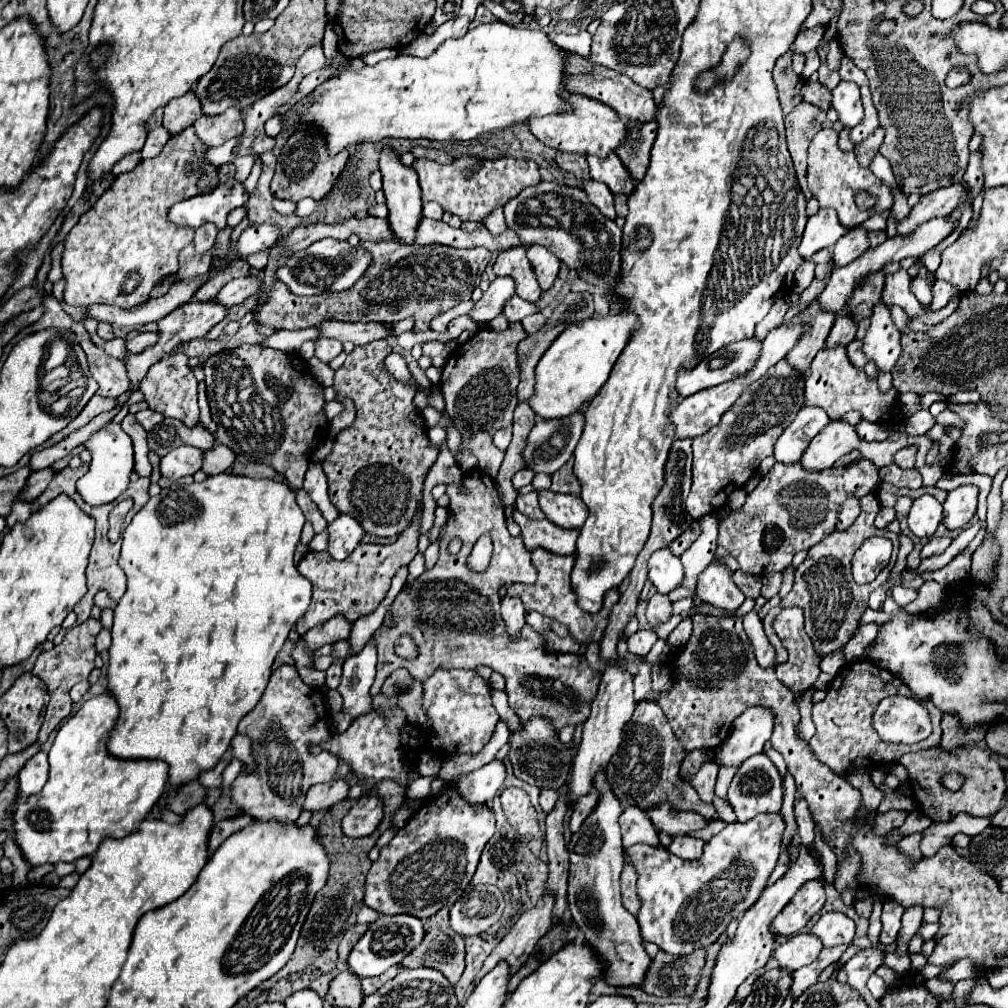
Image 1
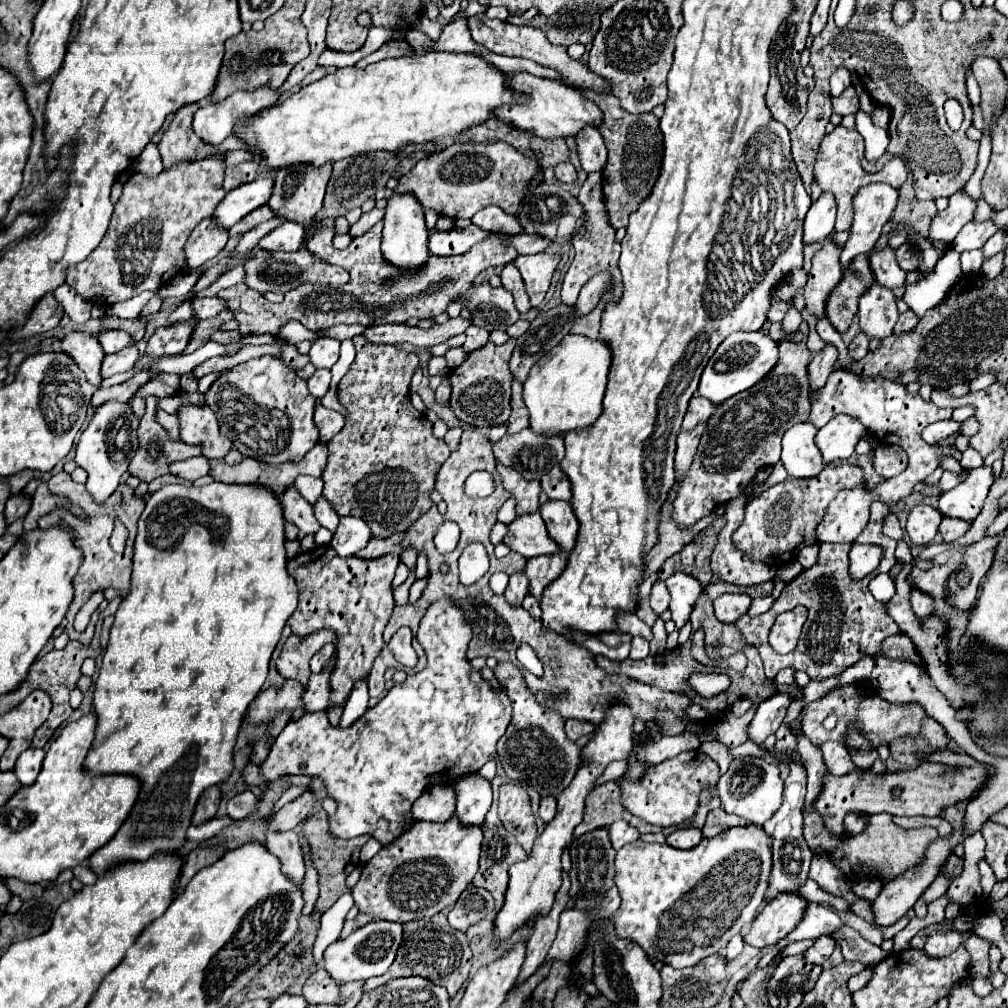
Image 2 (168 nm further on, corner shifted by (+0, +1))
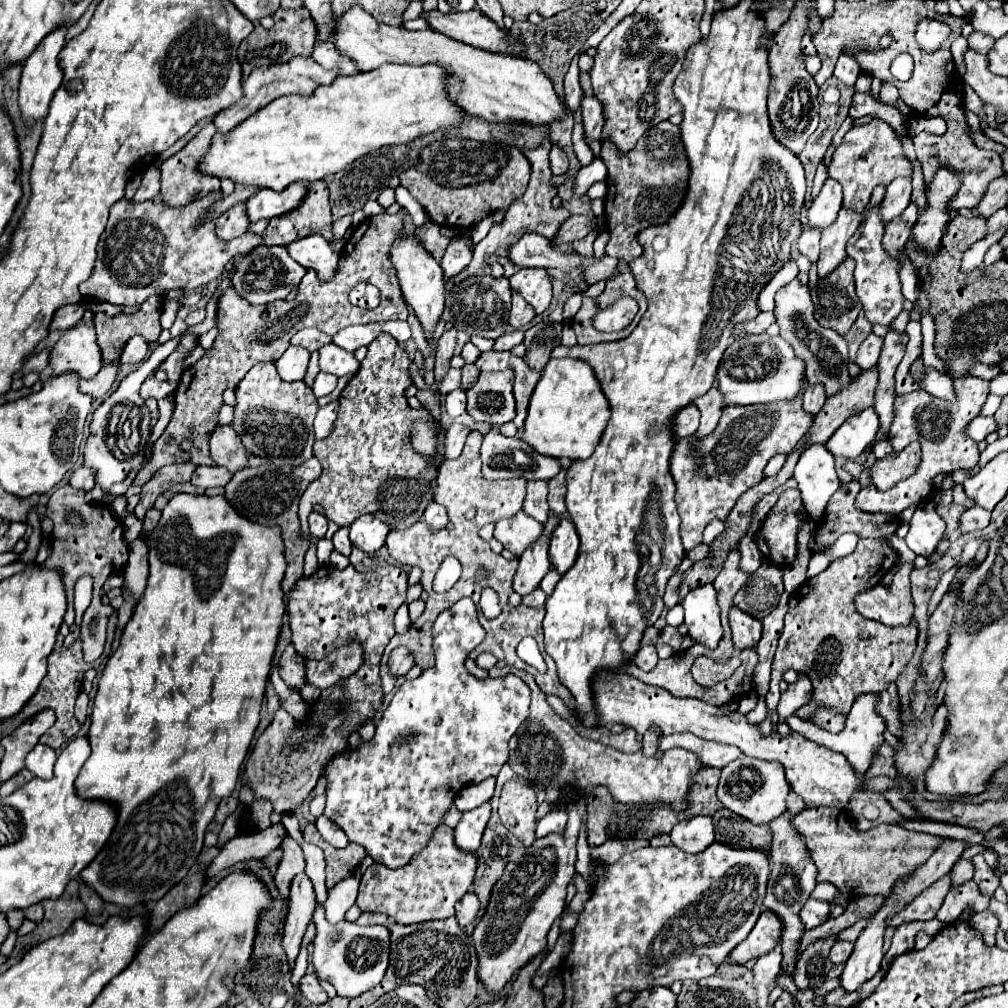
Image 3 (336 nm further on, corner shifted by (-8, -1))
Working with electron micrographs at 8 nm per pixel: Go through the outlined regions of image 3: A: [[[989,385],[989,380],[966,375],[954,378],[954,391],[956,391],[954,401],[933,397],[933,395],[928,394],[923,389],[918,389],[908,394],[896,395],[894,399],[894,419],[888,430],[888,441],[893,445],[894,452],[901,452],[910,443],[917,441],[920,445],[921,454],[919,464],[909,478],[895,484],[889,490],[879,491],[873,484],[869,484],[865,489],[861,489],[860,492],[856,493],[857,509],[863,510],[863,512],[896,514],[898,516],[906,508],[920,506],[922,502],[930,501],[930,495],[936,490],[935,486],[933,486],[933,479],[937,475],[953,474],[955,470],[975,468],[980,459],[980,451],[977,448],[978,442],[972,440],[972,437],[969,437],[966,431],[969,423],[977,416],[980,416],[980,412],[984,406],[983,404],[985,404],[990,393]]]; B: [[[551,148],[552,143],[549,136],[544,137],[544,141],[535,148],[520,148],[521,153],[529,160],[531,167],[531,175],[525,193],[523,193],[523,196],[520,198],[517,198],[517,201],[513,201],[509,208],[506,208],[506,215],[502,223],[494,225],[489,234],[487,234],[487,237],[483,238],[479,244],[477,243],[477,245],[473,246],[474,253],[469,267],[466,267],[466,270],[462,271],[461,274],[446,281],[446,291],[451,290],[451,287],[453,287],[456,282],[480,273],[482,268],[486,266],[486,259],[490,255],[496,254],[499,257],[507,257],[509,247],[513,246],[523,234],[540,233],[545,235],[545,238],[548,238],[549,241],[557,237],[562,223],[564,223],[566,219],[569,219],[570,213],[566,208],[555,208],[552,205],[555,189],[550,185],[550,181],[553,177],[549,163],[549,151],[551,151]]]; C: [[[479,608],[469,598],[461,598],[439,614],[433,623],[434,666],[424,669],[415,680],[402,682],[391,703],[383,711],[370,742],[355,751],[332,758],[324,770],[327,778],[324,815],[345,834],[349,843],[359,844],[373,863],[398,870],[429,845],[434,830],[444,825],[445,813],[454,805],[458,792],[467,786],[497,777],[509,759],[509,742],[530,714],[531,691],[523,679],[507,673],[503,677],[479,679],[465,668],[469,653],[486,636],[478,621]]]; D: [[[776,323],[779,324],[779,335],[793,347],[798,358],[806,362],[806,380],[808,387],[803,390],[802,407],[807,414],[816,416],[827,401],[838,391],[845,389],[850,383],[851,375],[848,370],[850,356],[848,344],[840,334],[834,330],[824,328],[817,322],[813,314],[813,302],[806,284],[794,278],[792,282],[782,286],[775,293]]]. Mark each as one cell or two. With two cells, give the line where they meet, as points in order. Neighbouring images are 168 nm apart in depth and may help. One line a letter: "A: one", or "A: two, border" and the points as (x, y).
A: one
B: one
C: one
D: two, border (808, 385), (819, 383), (823, 387), (827, 398)

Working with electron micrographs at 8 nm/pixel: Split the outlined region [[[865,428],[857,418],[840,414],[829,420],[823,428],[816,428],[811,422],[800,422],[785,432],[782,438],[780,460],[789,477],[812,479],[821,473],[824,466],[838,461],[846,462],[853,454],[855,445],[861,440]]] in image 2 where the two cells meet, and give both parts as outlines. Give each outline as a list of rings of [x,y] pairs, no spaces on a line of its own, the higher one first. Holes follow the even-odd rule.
[[[840,414],[818,429],[814,442],[819,448],[825,465],[846,462],[861,440],[865,428],[857,418]]]
[[[800,422],[785,432],[780,460],[789,477],[812,479],[823,470],[825,463],[814,442],[817,432],[811,422]]]

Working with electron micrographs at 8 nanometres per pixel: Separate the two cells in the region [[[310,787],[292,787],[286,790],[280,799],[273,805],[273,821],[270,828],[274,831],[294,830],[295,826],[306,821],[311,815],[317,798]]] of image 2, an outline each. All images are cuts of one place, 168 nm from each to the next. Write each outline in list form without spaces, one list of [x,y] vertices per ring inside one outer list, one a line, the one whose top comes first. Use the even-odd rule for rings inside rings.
[[[296,786],[289,788],[282,794],[280,799],[273,805],[274,807],[272,808],[271,812],[277,814],[277,812],[279,812],[279,810],[281,810],[281,808],[283,808],[285,804],[288,804],[289,802],[291,802],[291,800],[295,800],[297,796],[300,796],[303,792],[306,792],[307,790],[311,790],[311,788],[310,787],[305,788],[304,786],[299,787]]]
[[[307,790],[295,800],[291,800],[285,804],[277,814],[274,814],[273,821],[271,821],[270,828],[274,831],[288,831],[294,830],[295,826],[306,821],[306,818],[311,815],[317,798],[315,798],[313,790]]]

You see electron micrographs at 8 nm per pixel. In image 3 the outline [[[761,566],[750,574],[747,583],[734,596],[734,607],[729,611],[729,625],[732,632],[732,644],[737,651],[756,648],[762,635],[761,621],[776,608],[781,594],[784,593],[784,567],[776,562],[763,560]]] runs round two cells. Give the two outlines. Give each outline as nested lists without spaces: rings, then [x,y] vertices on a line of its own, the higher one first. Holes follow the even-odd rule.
[[[763,560],[762,563],[734,596],[734,607],[759,621],[776,608],[784,593],[784,567],[769,560]]]
[[[732,607],[729,611],[729,625],[732,632],[732,644],[737,651],[757,647],[762,635],[761,621],[742,612],[739,608]]]

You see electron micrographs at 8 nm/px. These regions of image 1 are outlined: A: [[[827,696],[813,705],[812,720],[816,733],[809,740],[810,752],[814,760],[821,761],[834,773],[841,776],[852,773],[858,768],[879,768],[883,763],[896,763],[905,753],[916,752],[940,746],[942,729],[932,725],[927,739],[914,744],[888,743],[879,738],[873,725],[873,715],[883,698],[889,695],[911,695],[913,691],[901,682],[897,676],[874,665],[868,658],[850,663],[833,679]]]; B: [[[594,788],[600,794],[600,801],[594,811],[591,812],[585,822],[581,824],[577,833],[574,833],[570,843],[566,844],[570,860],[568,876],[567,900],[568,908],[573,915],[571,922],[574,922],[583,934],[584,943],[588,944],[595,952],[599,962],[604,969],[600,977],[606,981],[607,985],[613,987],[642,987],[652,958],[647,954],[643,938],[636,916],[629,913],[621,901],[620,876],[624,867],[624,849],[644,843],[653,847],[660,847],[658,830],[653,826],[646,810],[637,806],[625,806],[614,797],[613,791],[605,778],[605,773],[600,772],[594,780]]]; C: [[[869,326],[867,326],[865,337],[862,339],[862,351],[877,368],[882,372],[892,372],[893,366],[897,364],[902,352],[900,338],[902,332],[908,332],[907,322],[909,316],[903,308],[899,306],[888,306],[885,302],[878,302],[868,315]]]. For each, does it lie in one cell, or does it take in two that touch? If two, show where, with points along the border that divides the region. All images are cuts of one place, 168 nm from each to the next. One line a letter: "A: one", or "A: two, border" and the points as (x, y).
A: one
B: two, border (625, 806), (617, 820), (621, 844), (624, 848)
C: two, border (890, 306), (891, 318), (894, 324), (902, 331)

